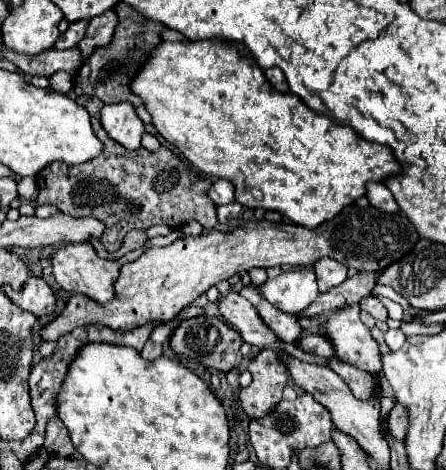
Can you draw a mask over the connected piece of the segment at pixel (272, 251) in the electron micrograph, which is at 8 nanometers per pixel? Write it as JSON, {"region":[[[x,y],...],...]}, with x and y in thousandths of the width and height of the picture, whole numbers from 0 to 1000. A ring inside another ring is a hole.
{"region":[[[783,436],[742,470],[729,470],[706,487],[603,470],[558,470],[527,491],[473,487],[469,496],[433,509],[397,509],[361,530],[325,530],[312,551],[280,560],[271,568],[267,598],[258,602],[262,636],[240,649],[222,649],[186,628],[159,628],[146,662],[92,700],[92,717],[101,726],[128,726],[159,700],[209,687],[240,691],[262,704],[298,704],[330,687],[383,683],[482,602],[567,568],[697,568],[720,547],[742,547],[774,568],[796,568],[800,577],[850,577],[908,547],[935,513],[939,500],[908,453],[872,457],[841,440],[814,445],[800,436]]]}

